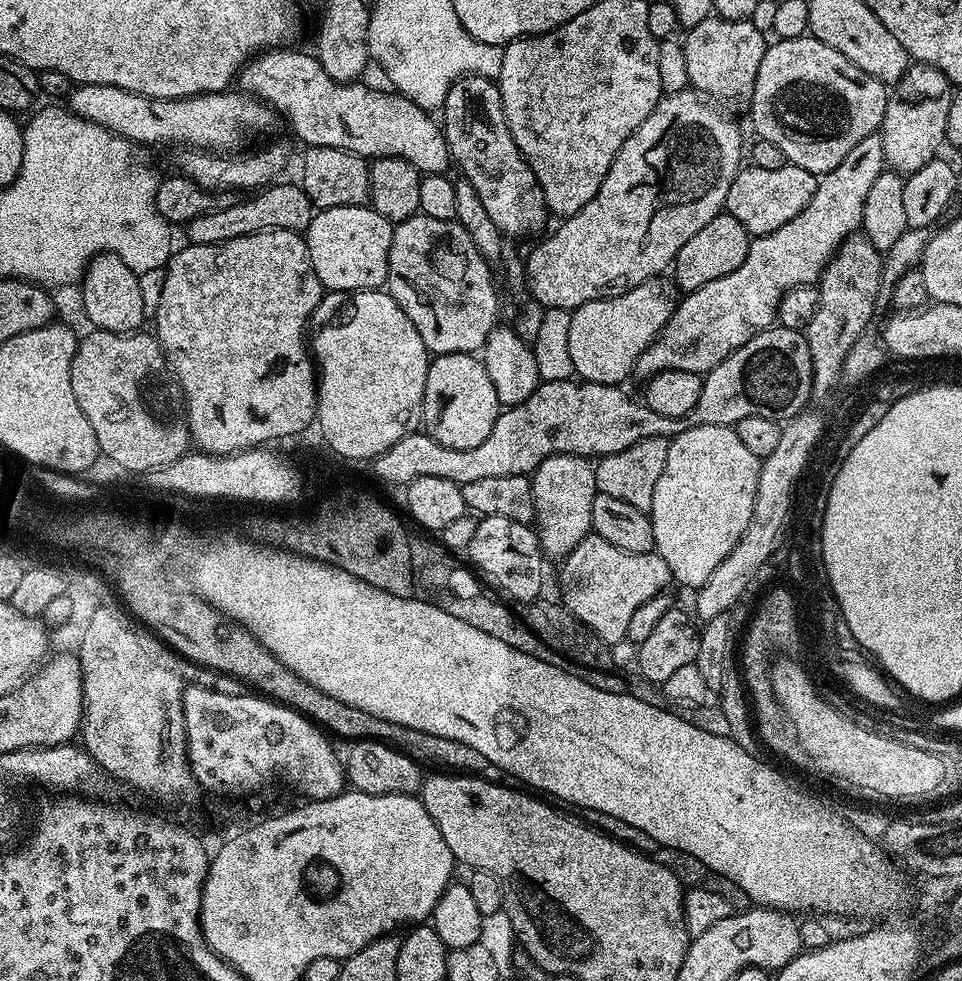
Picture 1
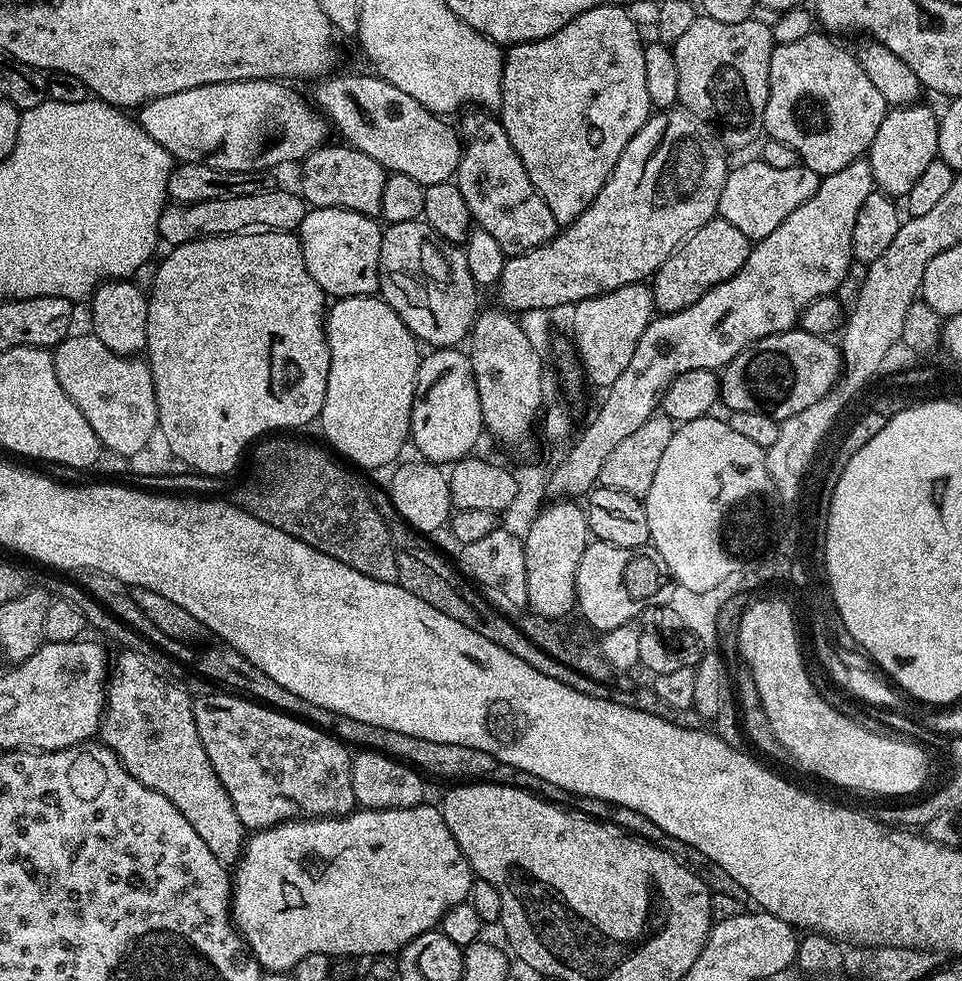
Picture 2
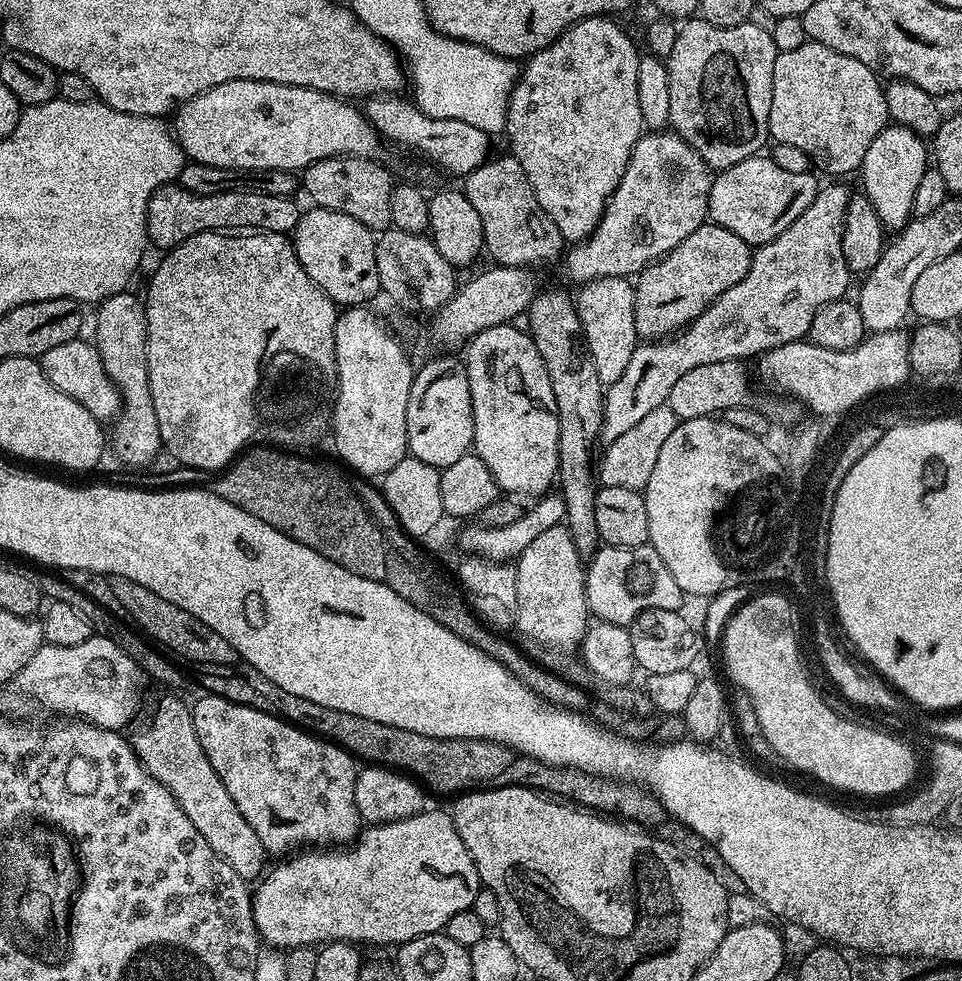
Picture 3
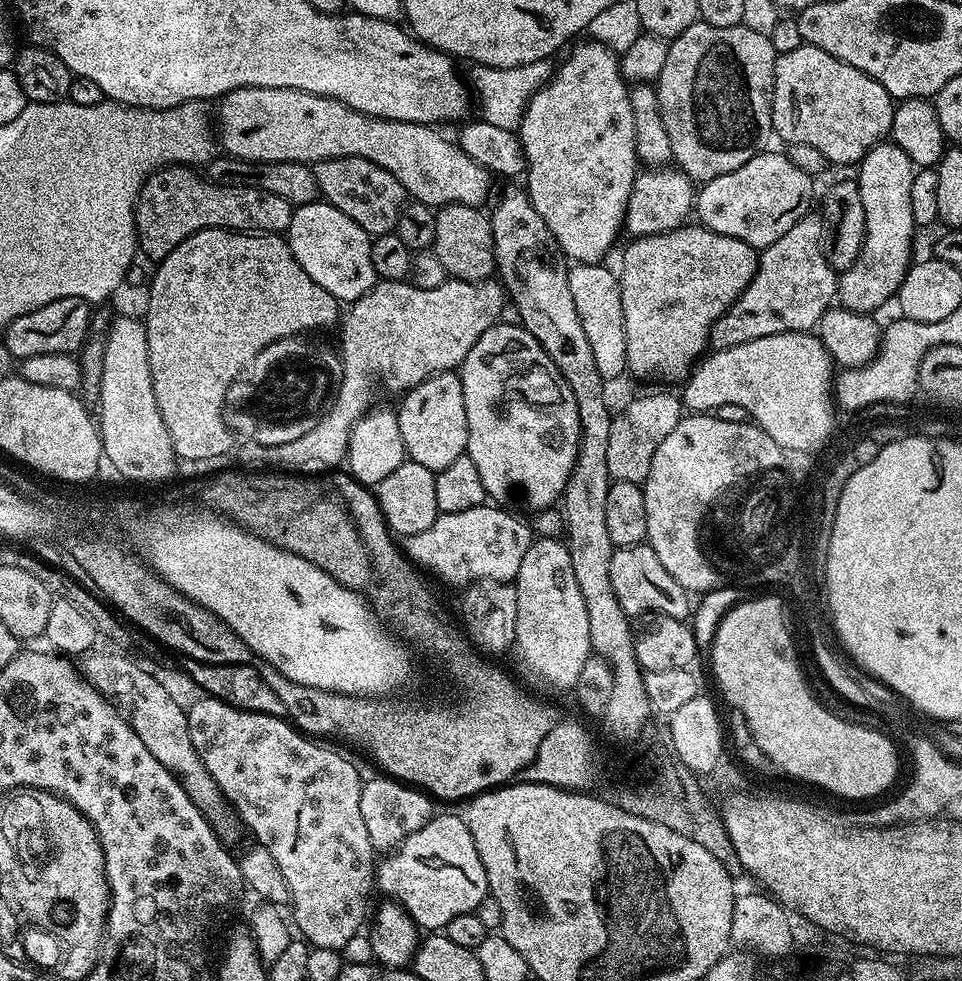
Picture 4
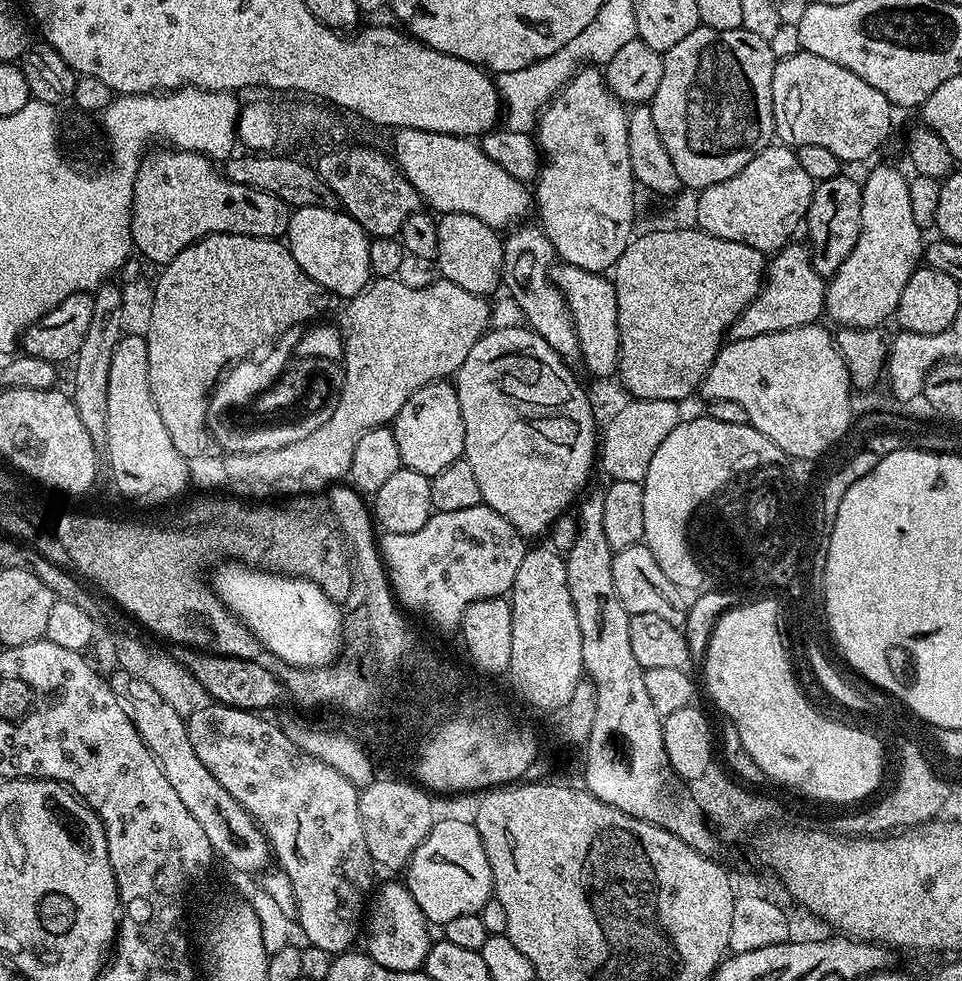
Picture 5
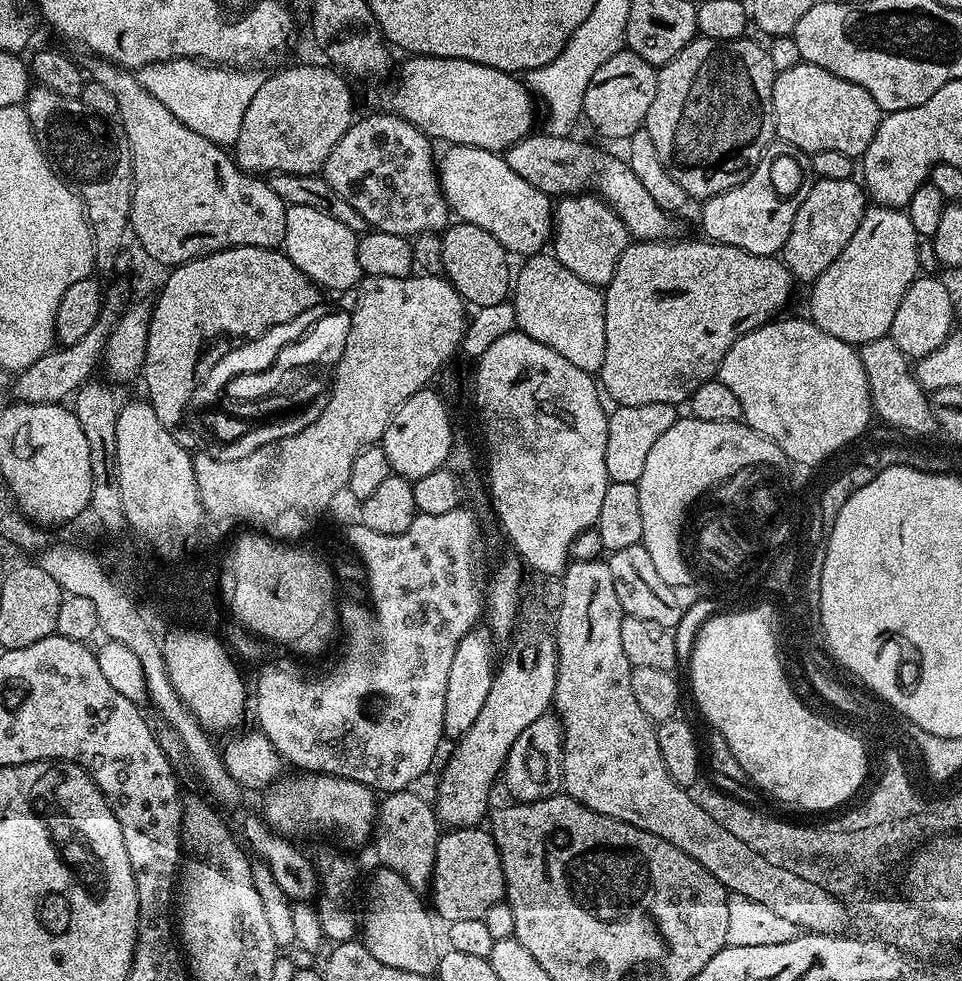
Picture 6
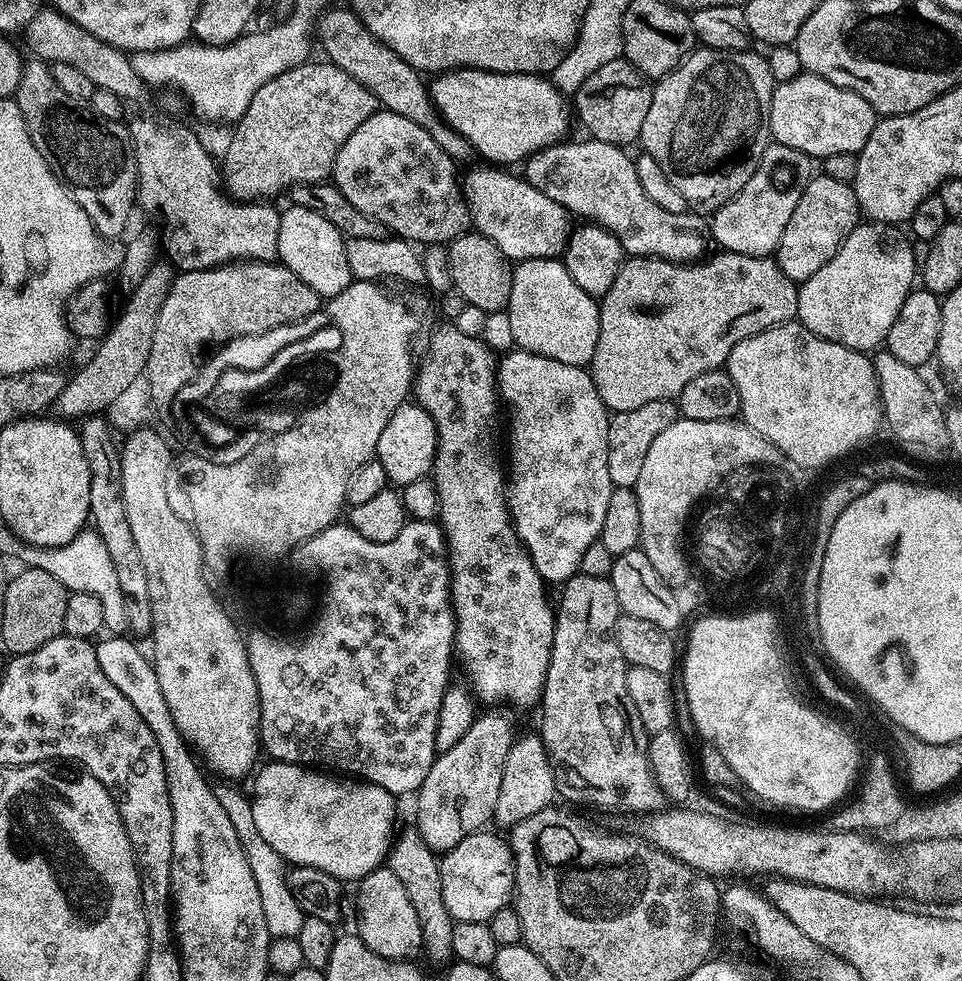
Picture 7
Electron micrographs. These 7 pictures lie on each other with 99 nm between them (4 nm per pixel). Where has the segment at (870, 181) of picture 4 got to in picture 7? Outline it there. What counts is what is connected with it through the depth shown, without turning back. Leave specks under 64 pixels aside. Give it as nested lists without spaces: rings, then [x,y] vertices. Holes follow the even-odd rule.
[[[857,224],[838,254],[818,274],[799,285],[799,324],[818,334],[818,338],[838,342],[855,352],[868,354],[879,349],[888,339],[902,302],[906,302],[918,280],[912,240],[900,232],[903,231],[891,224]]]

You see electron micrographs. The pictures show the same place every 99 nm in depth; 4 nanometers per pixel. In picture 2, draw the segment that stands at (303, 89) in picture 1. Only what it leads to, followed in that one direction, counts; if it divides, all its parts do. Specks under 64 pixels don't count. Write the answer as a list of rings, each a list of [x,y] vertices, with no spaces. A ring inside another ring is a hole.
[[[375,74],[336,75],[329,75],[317,83],[320,85],[316,88],[314,104],[330,121],[331,127],[340,131],[339,139],[345,145],[362,150],[362,154],[370,154],[370,158],[389,173],[406,174],[406,178],[414,178],[414,182],[425,186],[447,184],[455,177],[462,140],[457,129],[444,121],[447,119],[426,110],[414,102],[410,94]]]

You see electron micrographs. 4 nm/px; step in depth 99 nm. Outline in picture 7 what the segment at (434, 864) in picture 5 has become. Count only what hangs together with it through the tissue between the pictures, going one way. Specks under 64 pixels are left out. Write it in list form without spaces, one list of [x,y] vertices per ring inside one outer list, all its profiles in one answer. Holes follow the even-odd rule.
[[[481,830],[471,832],[458,846],[439,857],[440,873],[442,874],[442,902],[446,902],[446,910],[452,915],[453,921],[482,922],[486,924],[498,910],[509,907],[513,903],[516,890],[516,858],[512,845],[495,831]]]

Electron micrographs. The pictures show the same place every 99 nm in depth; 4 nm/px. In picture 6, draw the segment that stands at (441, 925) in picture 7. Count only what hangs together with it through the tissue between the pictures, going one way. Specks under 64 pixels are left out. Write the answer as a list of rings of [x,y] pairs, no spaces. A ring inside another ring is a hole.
[[[416,790],[389,792],[379,801],[374,829],[376,856],[383,867],[400,874],[418,893],[431,889],[436,844],[441,835],[442,826],[433,805],[429,801],[427,804]]]

